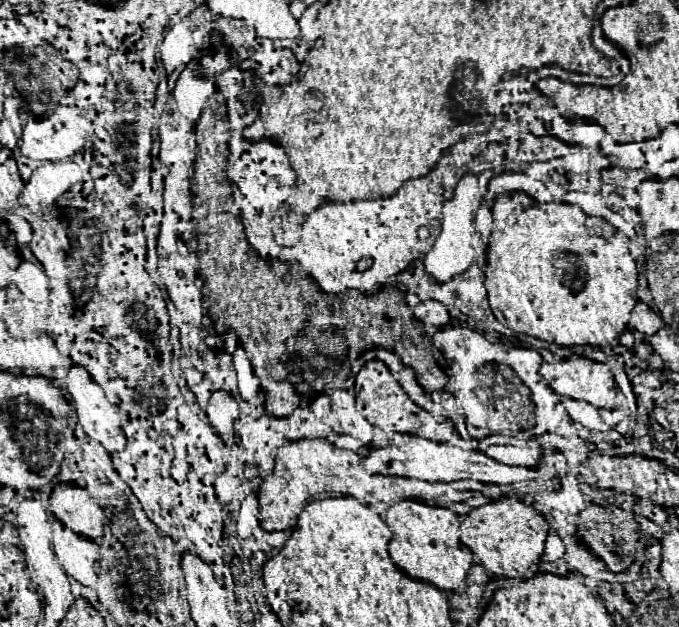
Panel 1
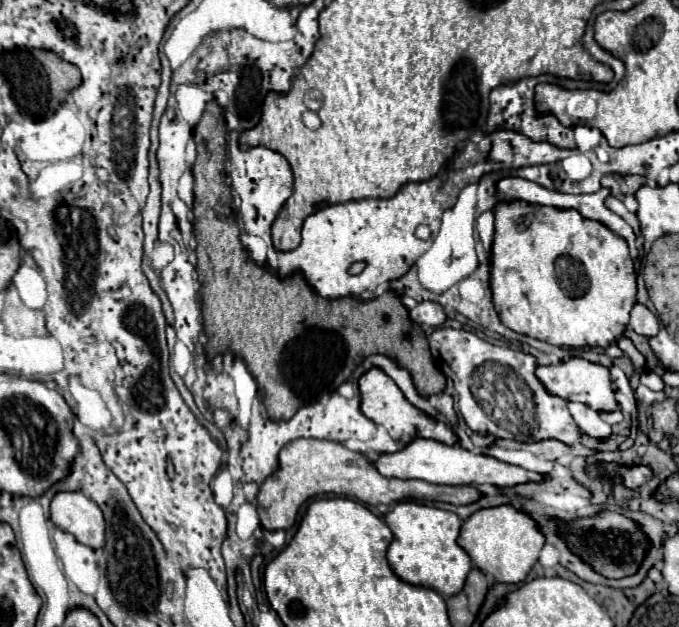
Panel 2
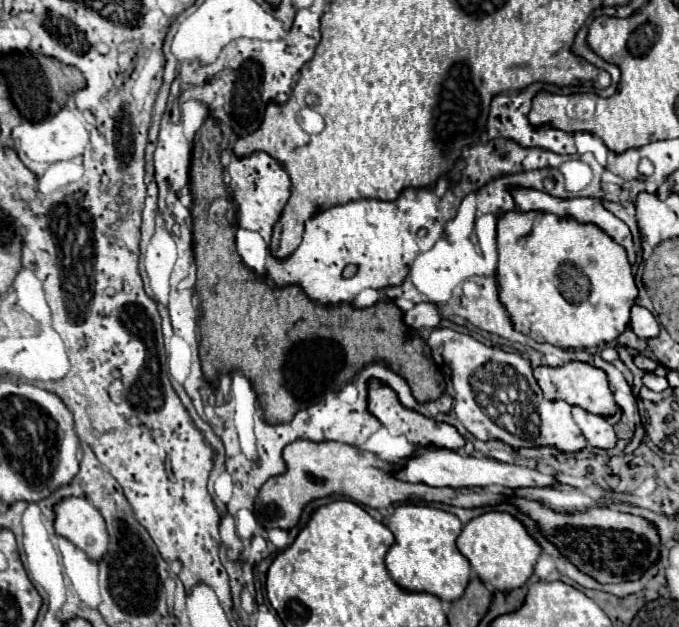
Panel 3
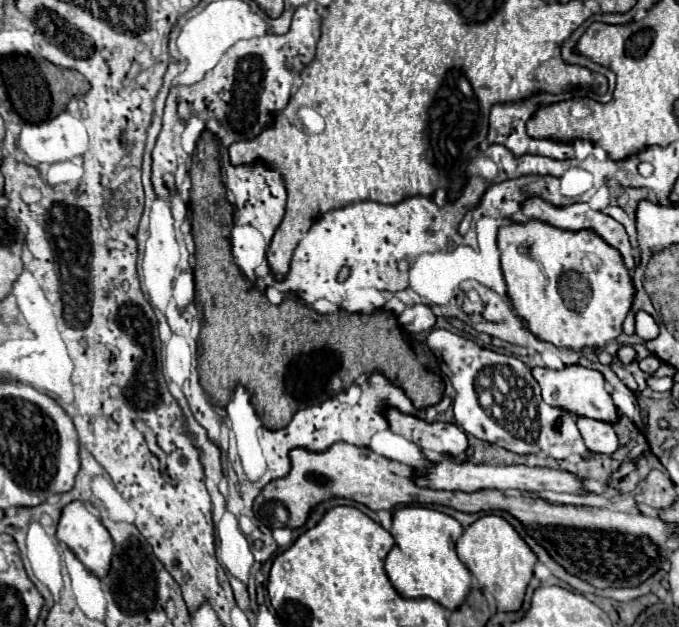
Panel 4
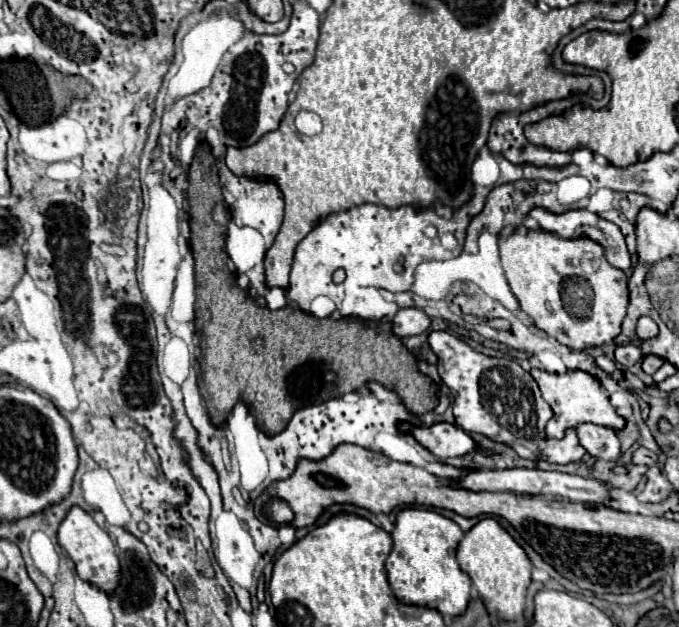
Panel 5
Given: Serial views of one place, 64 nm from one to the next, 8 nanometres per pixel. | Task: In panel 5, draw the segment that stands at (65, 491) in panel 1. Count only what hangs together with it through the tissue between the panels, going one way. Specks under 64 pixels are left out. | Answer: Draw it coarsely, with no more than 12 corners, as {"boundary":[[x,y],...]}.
{"boundary":[[72,506],[58,544],[84,580],[112,592],[116,546],[90,512]]}

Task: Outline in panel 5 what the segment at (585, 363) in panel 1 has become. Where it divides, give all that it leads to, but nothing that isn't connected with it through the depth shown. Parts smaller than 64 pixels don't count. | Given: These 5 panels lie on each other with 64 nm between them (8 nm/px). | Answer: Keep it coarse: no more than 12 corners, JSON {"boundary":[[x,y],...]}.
{"boundary":[[530,370],[562,438],[582,422],[624,426],[596,376]]}

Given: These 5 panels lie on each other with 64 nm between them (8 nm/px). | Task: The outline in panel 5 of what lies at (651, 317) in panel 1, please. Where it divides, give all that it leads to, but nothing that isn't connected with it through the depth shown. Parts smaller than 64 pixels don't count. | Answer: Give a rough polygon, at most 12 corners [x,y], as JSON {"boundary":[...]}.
{"boundary":[[648,316],[638,318],[636,336],[650,340],[658,336],[658,326]]}

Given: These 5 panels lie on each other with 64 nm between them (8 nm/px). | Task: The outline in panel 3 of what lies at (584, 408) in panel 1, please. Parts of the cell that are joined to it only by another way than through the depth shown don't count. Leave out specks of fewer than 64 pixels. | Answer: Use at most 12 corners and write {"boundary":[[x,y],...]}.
{"boundary":[[572,406],[584,438],[596,448],[616,444],[614,428],[602,418]]}

